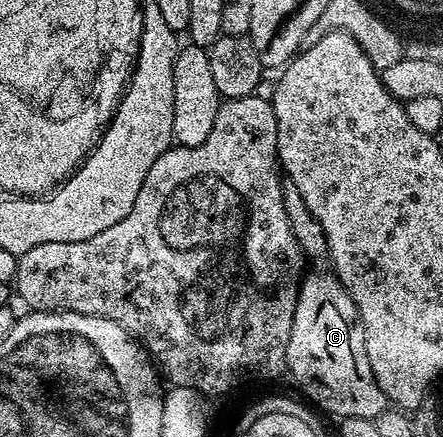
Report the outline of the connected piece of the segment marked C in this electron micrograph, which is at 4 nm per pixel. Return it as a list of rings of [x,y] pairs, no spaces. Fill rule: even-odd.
[[[304,273],[299,283],[297,308],[293,312],[293,328],[287,345],[286,369],[289,374],[291,370],[300,388],[312,398],[310,401],[320,411],[328,410],[339,420],[374,420],[388,409],[389,403],[382,388],[375,382],[357,308],[334,273],[313,273],[317,274]]]

